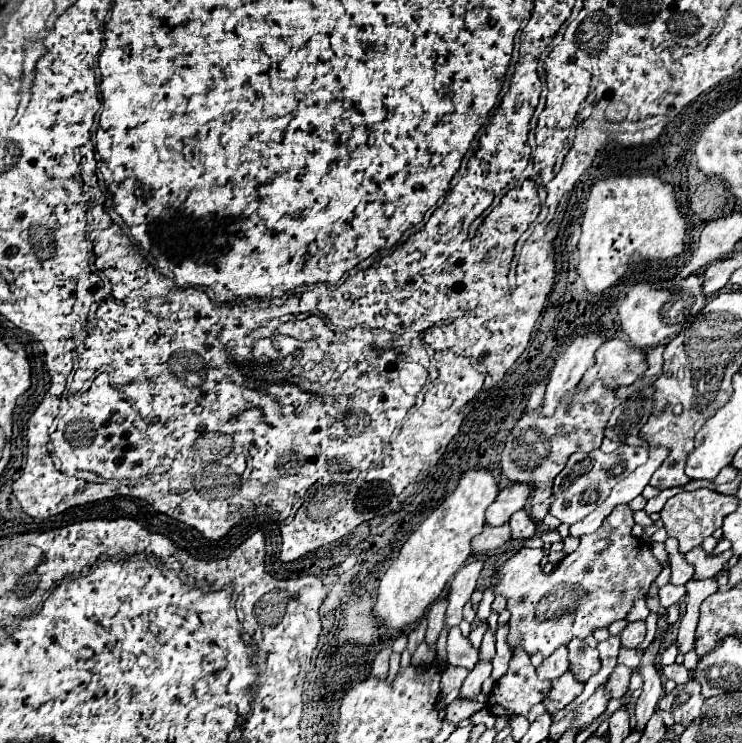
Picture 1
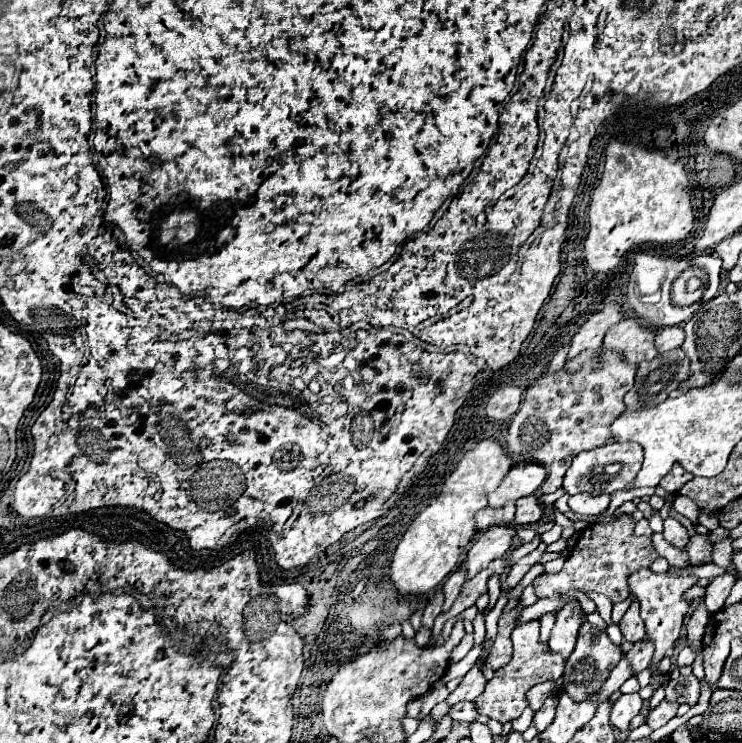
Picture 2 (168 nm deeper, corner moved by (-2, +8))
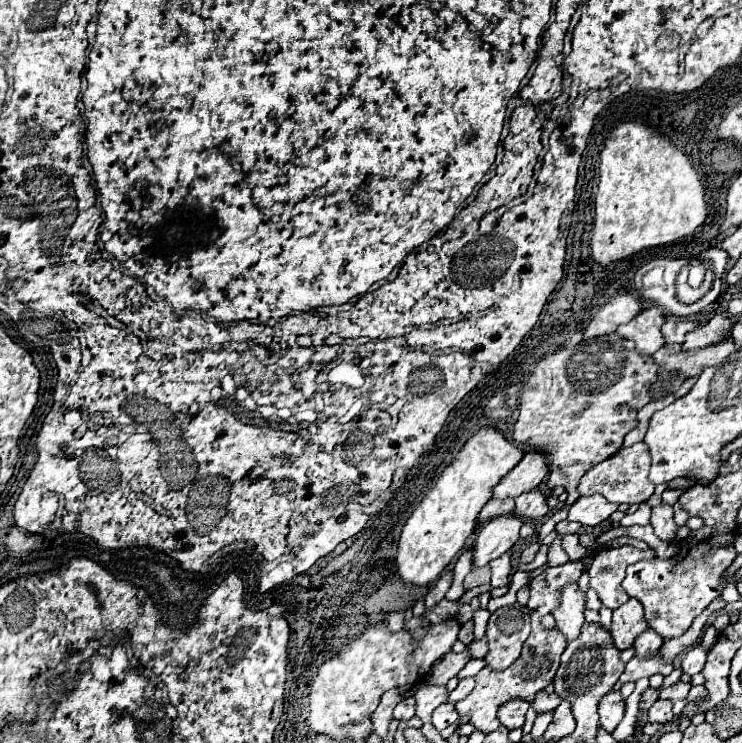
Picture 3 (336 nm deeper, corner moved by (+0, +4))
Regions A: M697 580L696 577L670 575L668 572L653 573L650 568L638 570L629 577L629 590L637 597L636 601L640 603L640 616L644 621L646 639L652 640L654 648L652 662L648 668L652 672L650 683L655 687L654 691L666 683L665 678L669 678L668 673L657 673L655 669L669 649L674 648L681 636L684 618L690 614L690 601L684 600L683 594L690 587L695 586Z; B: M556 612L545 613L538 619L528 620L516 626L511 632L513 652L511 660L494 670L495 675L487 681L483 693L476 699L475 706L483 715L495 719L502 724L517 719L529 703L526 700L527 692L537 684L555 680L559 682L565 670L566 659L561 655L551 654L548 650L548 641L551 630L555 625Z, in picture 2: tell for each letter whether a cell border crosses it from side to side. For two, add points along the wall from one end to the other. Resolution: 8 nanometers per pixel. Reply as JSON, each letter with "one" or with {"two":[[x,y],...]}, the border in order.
{"A":"one","B":{"two":[[539,620],[538,638],[546,647]]}}

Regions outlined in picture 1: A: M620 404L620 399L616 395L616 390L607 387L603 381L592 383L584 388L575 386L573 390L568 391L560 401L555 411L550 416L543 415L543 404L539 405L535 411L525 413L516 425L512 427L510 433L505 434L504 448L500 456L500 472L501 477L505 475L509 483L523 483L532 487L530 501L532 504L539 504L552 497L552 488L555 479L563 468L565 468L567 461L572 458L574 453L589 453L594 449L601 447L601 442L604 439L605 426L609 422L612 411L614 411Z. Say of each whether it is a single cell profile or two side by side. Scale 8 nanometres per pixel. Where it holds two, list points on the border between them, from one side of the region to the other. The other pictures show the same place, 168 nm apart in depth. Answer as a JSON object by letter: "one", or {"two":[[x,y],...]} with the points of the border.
{"A":"one"}

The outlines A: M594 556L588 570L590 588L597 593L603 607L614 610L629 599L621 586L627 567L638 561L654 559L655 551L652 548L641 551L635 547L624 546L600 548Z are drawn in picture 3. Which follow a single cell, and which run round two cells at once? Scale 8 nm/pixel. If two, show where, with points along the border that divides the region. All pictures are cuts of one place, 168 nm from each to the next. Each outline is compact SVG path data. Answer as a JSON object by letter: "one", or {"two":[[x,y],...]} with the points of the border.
{"A":"one"}

